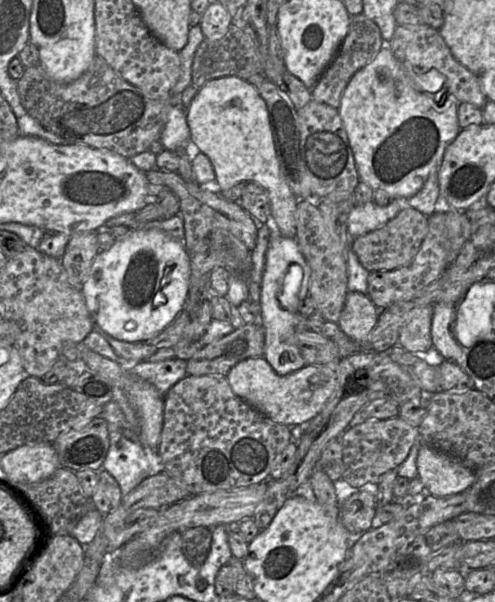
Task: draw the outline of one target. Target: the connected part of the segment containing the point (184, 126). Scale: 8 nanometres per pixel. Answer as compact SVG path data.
M170 105L159 142L167 150L179 151L184 149L190 140L187 110L183 105Z

